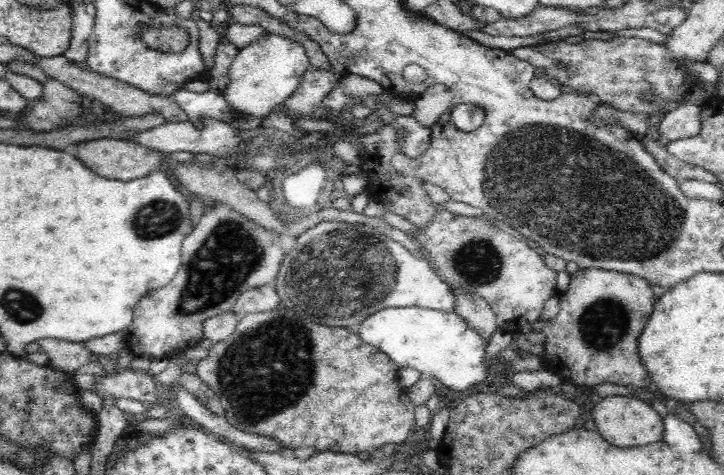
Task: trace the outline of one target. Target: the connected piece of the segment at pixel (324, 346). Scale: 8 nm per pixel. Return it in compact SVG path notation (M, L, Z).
M286 308L270 310L270 312L256 312L256 314L246 314L240 319L236 331L215 343L208 352L206 358L194 361L198 377L217 395L221 405L224 407L224 416L228 422L238 430L249 435L260 435L274 439L285 453L293 454L298 449L312 449L314 452L332 451L344 454L356 455L359 452L373 452L386 444L402 444L406 442L408 435L415 427L414 419L415 404L410 401L407 389L402 389L398 383L399 369L384 351L376 346L364 343L360 336L352 329L343 327L328 327L324 324L312 323L296 312Z

